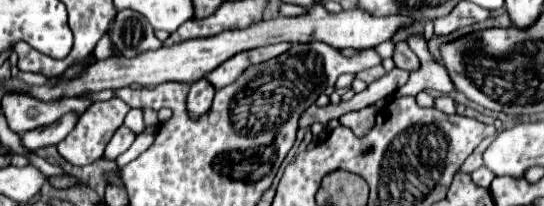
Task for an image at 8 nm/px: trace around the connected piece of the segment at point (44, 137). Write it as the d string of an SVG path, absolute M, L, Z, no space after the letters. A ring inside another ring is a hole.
M76 111L62 115L58 119L58 123L50 123L48 127L36 127L32 131L26 131L22 135L22 143L26 149L34 151L38 147L46 147L46 145L58 145L78 123L80 115L76 115Z

